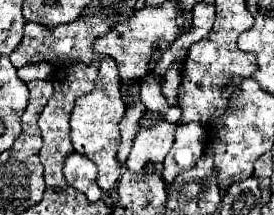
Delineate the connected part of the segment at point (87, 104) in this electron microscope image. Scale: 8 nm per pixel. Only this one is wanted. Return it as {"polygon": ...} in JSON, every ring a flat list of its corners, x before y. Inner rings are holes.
{"polygon":[[105,58,99,64,99,74,97,74,97,84,93,86,93,92,81,96,75,100,75,108,71,112,71,142,75,152,85,154,89,160,95,162,99,174,97,174,97,184,101,190,111,190,115,182,121,176,121,164,117,160,119,152,119,120,125,112,125,104,119,94,119,72,115,66,113,58]]}

